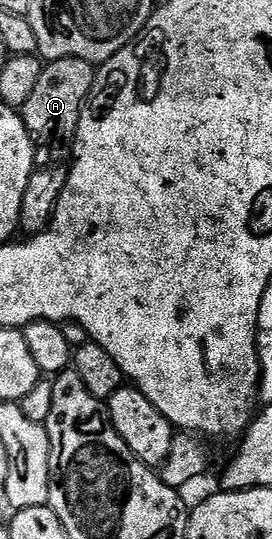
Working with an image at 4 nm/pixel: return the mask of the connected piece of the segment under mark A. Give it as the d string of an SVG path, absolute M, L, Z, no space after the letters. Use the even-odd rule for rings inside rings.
M63 58L57 62L48 62L44 66L42 76L38 76L38 84L30 100L22 107L22 117L28 134L31 136L36 148L36 160L40 164L52 164L57 160L69 157L72 143L76 140L76 129L81 112L84 111L84 103L88 101L88 94L92 85L96 83L96 70L93 63L84 62L81 58Z

